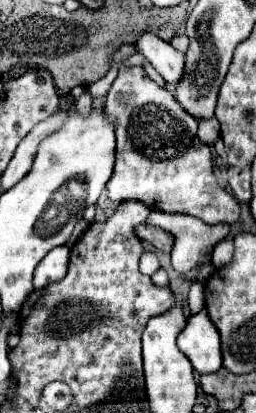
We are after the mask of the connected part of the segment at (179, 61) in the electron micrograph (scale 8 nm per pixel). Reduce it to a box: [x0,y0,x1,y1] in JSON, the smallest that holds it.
[135,33,185,83]

